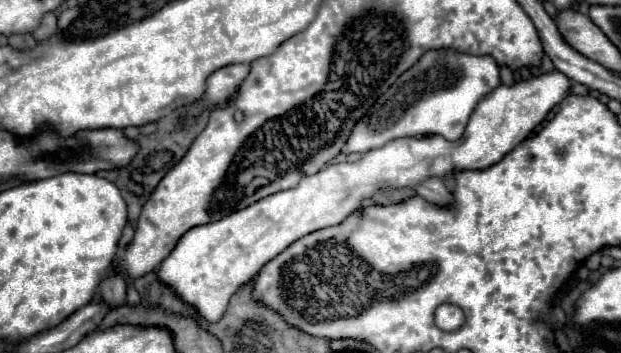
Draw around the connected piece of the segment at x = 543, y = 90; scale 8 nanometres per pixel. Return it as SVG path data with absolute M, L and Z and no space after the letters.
M559 70L543 72L539 76L531 76L527 80L517 80L515 84L499 84L493 92L489 92L475 108L469 126L465 130L467 136L459 142L445 142L443 136L425 136L425 138L399 138L389 142L383 148L375 148L367 152L359 162L341 162L341 164L331 164L317 172L315 176L305 176L299 186L285 190L285 192L275 192L239 212L233 212L231 216L225 216L223 220L205 224L205 226L195 226L187 234L181 236L177 242L175 250L161 262L159 268L159 278L161 282L169 284L187 304L193 304L199 314L207 322L219 320L223 316L223 308L227 308L227 300L231 298L231 292L239 288L239 284L245 284L247 280L253 280L253 276L277 254L281 254L289 244L295 240L327 228L341 224L365 198L369 198L375 190L379 188L413 188L419 184L419 180L425 180L427 176L443 176L445 172L451 170L481 170L489 168L491 164L499 162L507 152L511 152L519 142L523 142L535 126L539 126L545 116L557 106L571 90L571 78L567 78Z

